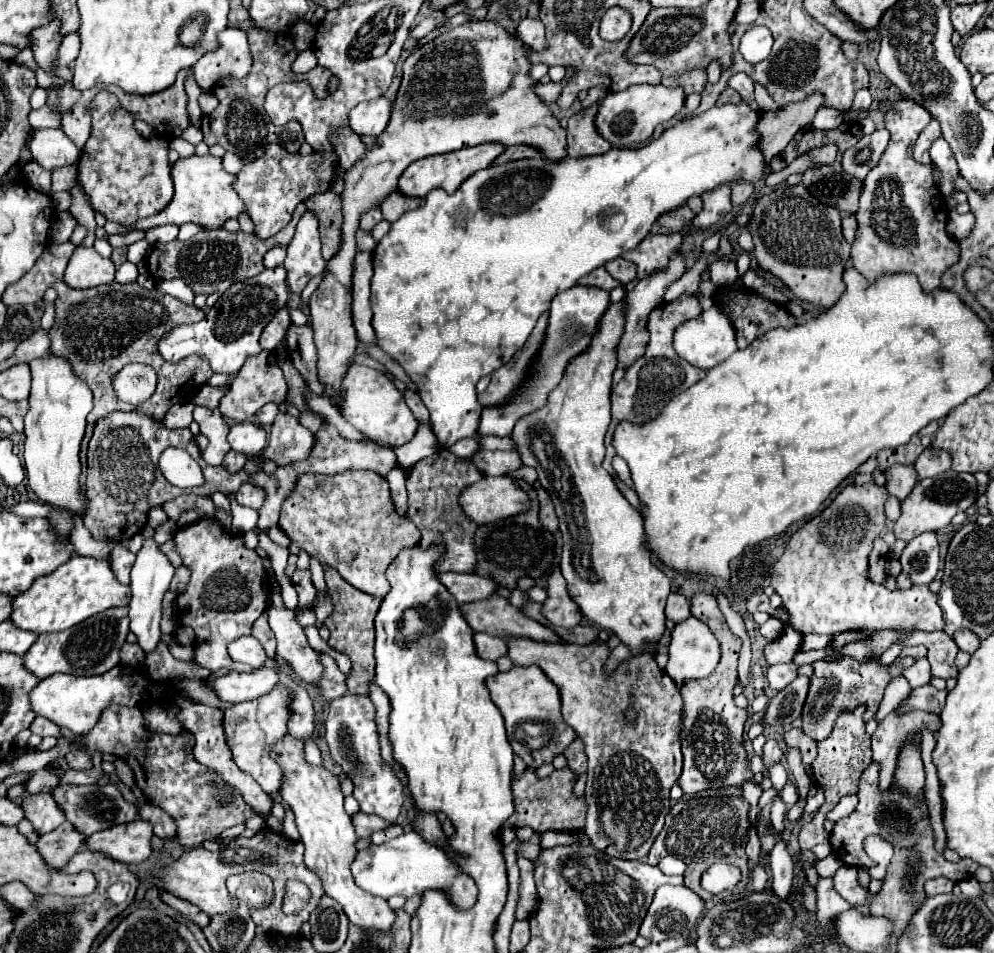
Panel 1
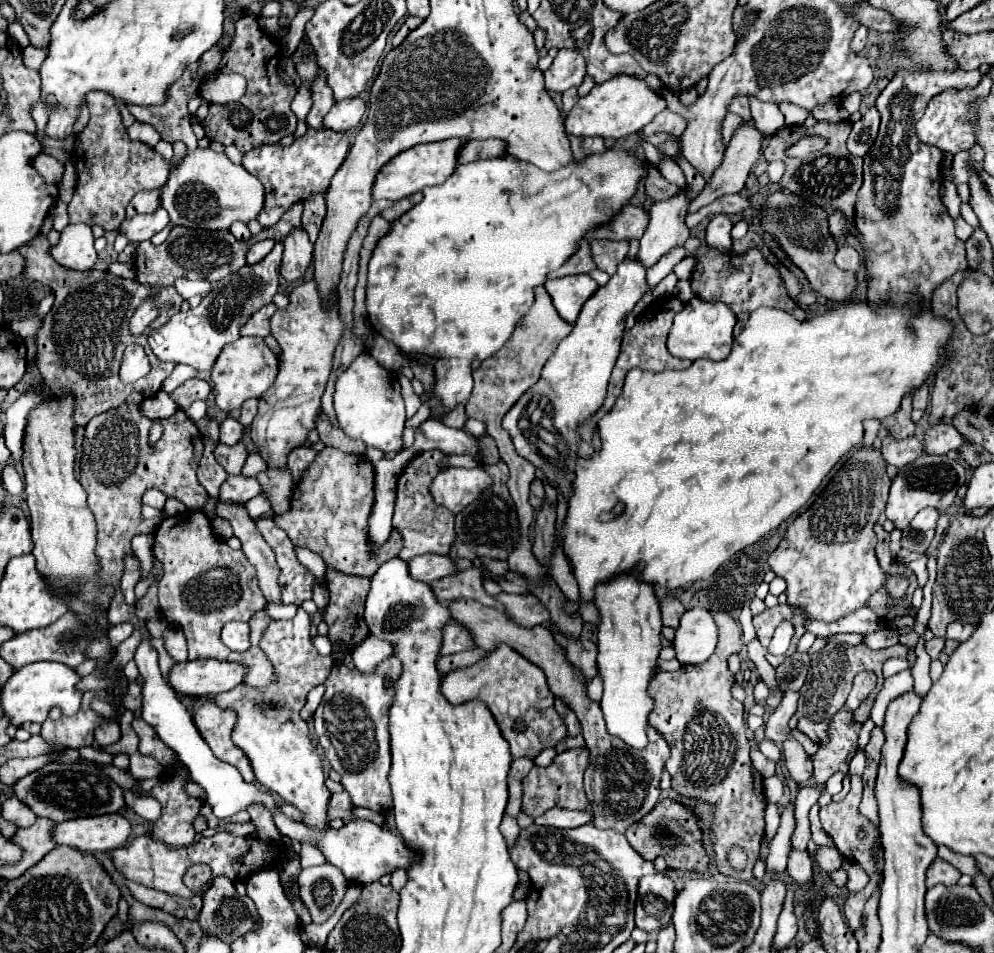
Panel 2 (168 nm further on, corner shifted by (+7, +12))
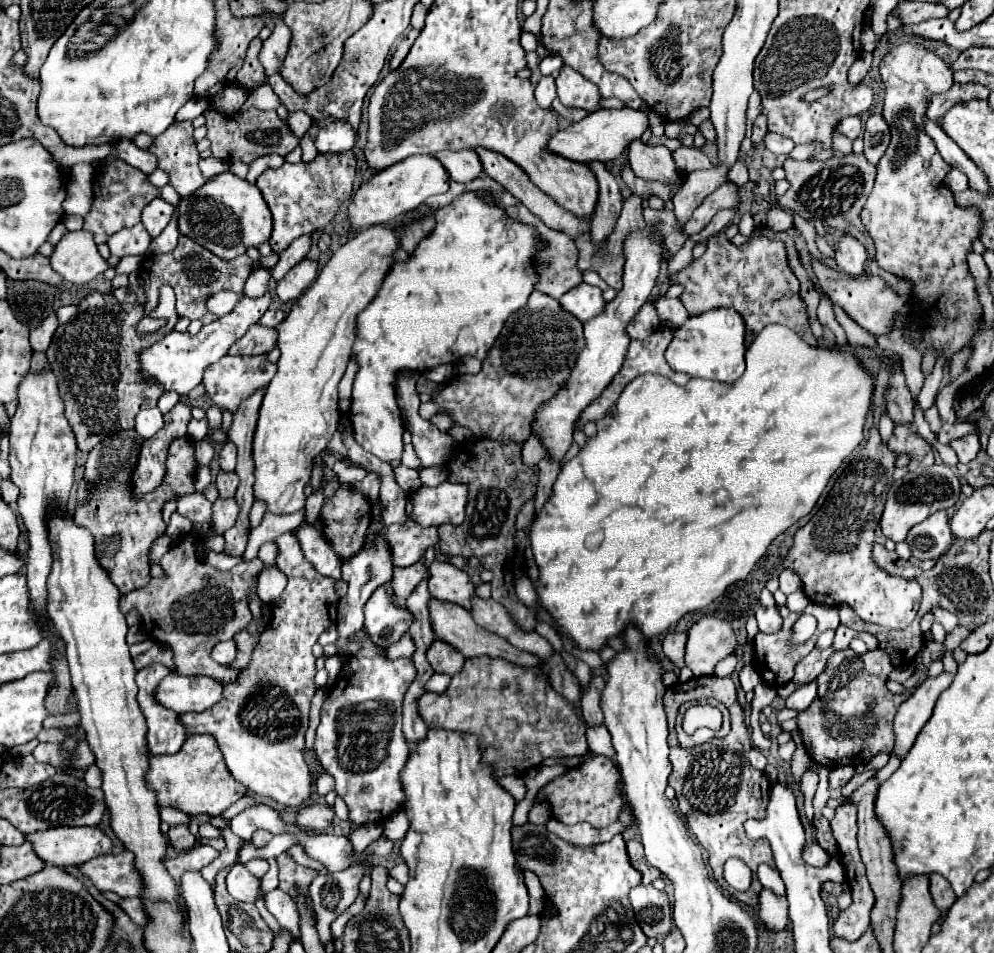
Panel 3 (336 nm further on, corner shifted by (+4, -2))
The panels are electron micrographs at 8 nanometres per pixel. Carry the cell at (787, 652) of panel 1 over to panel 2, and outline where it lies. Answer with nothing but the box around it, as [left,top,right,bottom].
[753,604,805,668]

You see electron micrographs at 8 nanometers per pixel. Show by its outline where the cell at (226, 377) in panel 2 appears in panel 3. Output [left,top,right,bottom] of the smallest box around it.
[202,354,276,412]

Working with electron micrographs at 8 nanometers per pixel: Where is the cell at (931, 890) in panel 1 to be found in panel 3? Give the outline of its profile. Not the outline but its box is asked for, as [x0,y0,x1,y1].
[930,874,956,912]

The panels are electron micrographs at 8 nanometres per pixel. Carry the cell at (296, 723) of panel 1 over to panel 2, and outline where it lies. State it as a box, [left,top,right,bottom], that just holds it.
[153,510,275,688]

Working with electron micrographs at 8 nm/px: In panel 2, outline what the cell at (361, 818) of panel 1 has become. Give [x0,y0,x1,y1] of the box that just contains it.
[329,792,353,822]

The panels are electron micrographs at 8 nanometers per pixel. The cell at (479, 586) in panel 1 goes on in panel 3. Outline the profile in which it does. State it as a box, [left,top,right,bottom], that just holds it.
[392,562,428,602]

